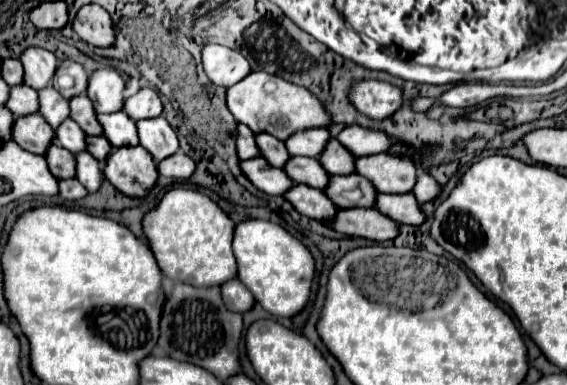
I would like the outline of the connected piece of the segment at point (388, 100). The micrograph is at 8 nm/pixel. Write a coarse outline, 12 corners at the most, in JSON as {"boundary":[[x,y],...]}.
{"boundary":[[382,81],[352,85],[350,101],[384,119],[400,109],[402,93]]}

